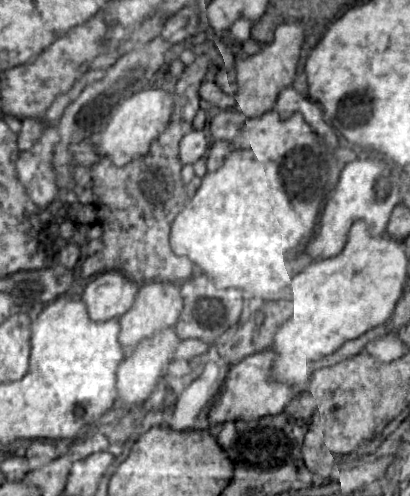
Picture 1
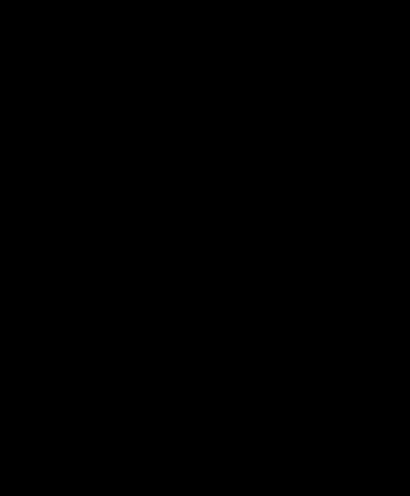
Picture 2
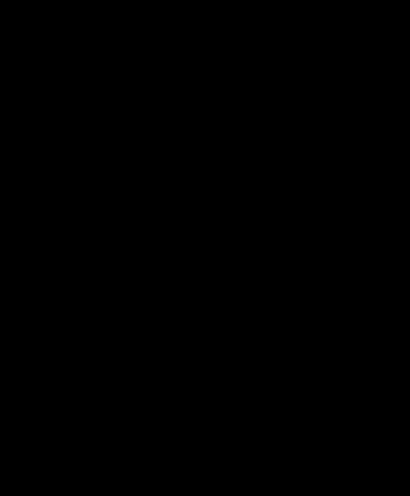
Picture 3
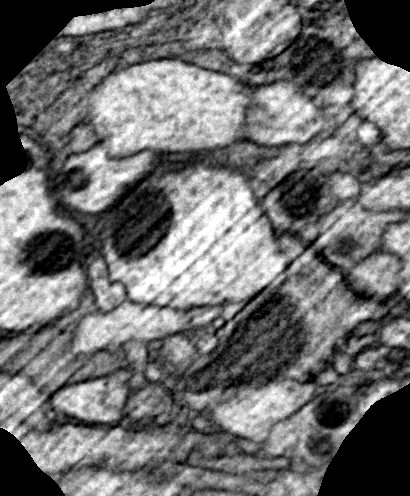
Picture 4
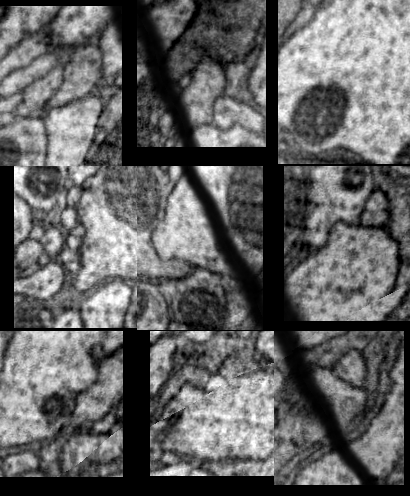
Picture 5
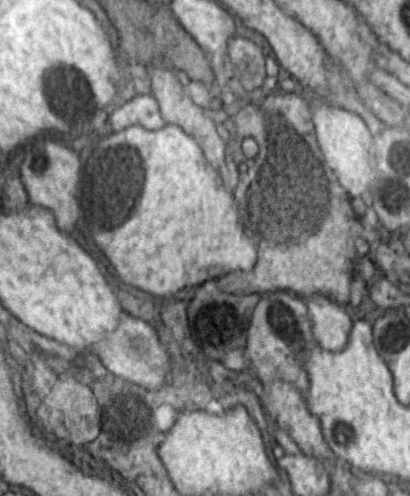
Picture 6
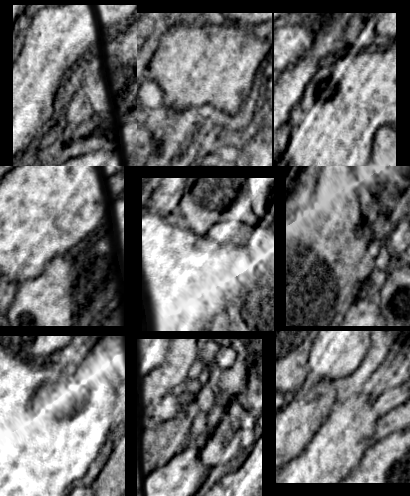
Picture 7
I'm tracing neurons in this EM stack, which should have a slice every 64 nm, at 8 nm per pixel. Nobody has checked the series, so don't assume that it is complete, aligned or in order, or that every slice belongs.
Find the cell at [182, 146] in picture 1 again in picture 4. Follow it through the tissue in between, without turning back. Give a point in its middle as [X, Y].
[206, 341]

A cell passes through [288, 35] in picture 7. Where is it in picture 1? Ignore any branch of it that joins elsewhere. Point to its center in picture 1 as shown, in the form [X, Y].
[83, 483]

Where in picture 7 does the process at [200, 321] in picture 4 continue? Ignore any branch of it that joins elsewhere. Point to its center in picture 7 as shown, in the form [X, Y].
[218, 326]

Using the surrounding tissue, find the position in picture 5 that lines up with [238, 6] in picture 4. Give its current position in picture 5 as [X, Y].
[357, 403]

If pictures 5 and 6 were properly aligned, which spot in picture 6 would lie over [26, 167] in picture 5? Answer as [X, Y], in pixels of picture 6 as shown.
[407, 179]

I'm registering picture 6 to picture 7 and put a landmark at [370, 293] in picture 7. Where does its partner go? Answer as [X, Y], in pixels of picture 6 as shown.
[362, 205]

